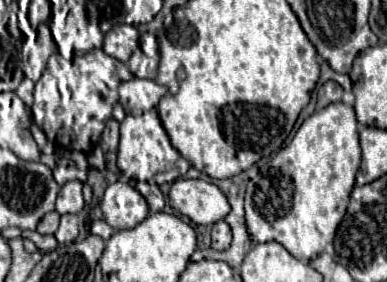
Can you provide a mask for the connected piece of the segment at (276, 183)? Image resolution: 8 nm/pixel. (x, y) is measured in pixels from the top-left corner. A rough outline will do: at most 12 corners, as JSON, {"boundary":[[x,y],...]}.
{"boundary":[[332,103],[248,183],[250,241],[320,257],[358,169]]}

